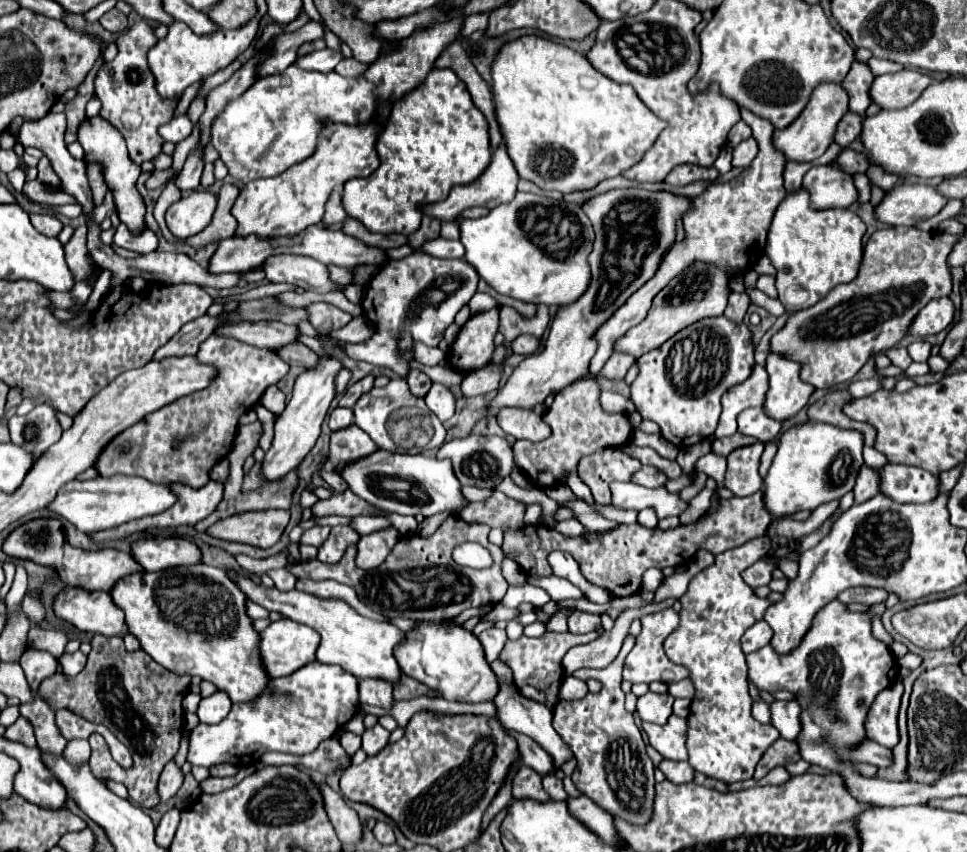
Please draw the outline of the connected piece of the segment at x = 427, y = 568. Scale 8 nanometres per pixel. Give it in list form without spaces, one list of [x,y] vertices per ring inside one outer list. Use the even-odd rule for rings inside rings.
[[[450,516],[432,536],[410,534],[402,536],[400,542],[392,548],[390,556],[382,562],[382,566],[374,570],[360,570],[354,566],[356,546],[350,546],[340,562],[324,564],[320,560],[310,562],[294,562],[288,564],[288,572],[296,578],[310,578],[310,580],[336,580],[348,584],[356,590],[358,598],[372,610],[388,616],[388,618],[408,618],[416,622],[440,622],[454,618],[466,608],[478,608],[496,604],[508,590],[506,580],[500,572],[500,562],[504,558],[500,546],[488,540],[490,528],[478,522],[464,522],[460,516]],[[462,542],[480,542],[486,546],[494,558],[492,568],[474,570],[462,568],[452,560],[452,548]]]

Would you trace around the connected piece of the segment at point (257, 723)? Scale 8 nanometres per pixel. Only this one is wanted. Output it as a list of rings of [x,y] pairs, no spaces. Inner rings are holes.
[[[312,662],[286,678],[272,680],[272,686],[278,694],[262,694],[264,698],[258,698],[258,702],[234,704],[230,714],[218,724],[198,724],[190,734],[188,762],[206,768],[222,762],[248,766],[258,762],[268,750],[302,756],[332,738],[360,708],[358,680],[340,666]]]

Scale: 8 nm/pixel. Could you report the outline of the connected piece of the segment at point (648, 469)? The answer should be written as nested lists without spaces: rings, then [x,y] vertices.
[[[643,465],[638,470],[638,474],[634,474],[632,482],[638,482],[640,486],[646,486],[646,488],[662,488],[666,484],[666,474],[658,472],[658,469],[653,466]]]

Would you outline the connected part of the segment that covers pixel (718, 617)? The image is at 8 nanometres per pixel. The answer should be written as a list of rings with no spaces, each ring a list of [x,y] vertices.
[[[754,538],[734,550],[726,550],[716,556],[716,562],[696,574],[686,594],[680,598],[682,610],[680,610],[680,624],[678,628],[666,638],[664,652],[666,656],[680,666],[686,666],[690,670],[690,680],[696,688],[696,694],[690,704],[690,716],[688,716],[688,754],[690,754],[690,766],[714,780],[722,780],[726,784],[748,780],[754,774],[754,768],[764,754],[768,746],[772,746],[780,734],[774,726],[760,724],[750,714],[752,698],[748,694],[748,680],[746,680],[746,656],[742,652],[741,637],[746,628],[750,628],[754,622],[762,620],[764,612],[772,606],[768,598],[760,598],[754,594],[754,590],[742,580],[742,570],[751,566],[772,550],[770,538]]]

